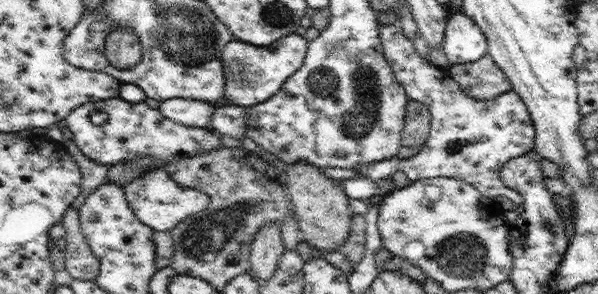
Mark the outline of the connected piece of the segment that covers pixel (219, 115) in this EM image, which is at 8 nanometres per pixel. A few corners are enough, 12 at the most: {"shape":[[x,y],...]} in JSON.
{"shape":[[222,103],[210,128],[240,139],[248,135],[245,107]]}

